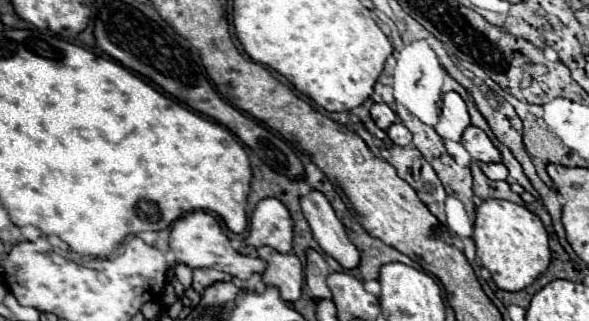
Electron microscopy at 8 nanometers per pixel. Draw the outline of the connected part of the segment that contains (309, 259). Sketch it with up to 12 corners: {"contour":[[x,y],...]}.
{"contour":[[306,251],[306,285],[314,299],[332,297],[328,265],[318,251]]}

